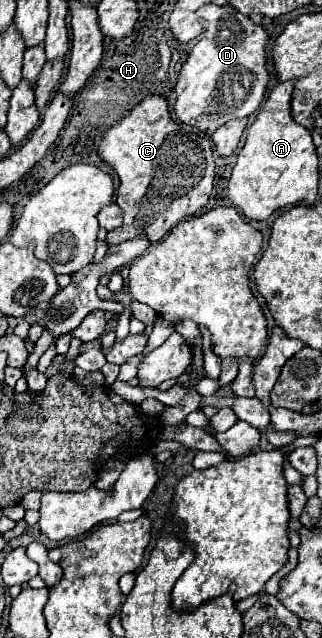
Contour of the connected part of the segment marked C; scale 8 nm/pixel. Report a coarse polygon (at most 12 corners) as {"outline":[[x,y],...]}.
{"outline":[[145,97],[97,153],[119,175],[117,245],[207,205],[211,139]]}

